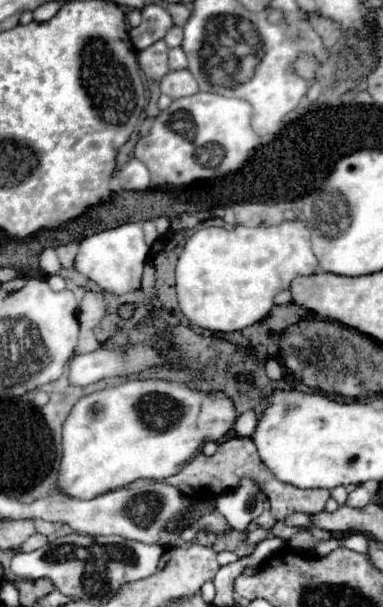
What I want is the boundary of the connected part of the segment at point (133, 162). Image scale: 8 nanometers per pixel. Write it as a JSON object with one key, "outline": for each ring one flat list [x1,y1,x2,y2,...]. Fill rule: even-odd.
{"outline":[[131,158,121,170,117,170,117,178,123,190,147,190,151,186,149,170,137,158]]}

